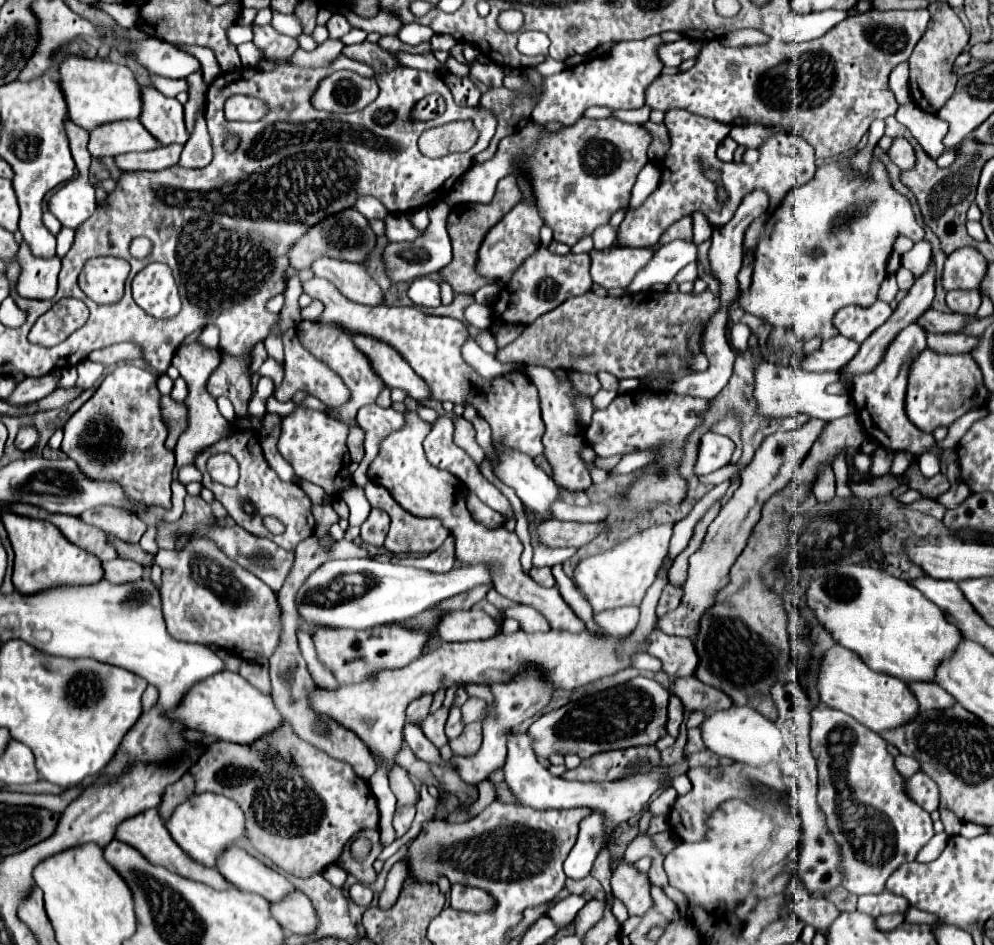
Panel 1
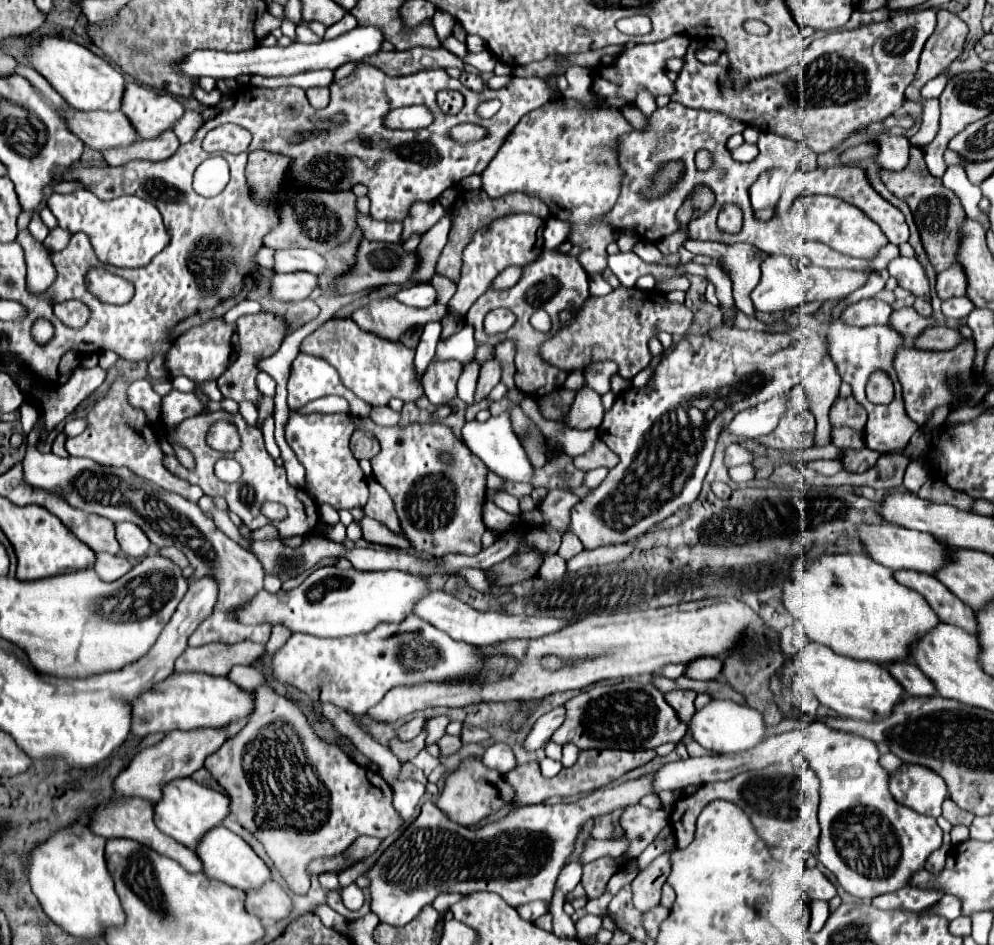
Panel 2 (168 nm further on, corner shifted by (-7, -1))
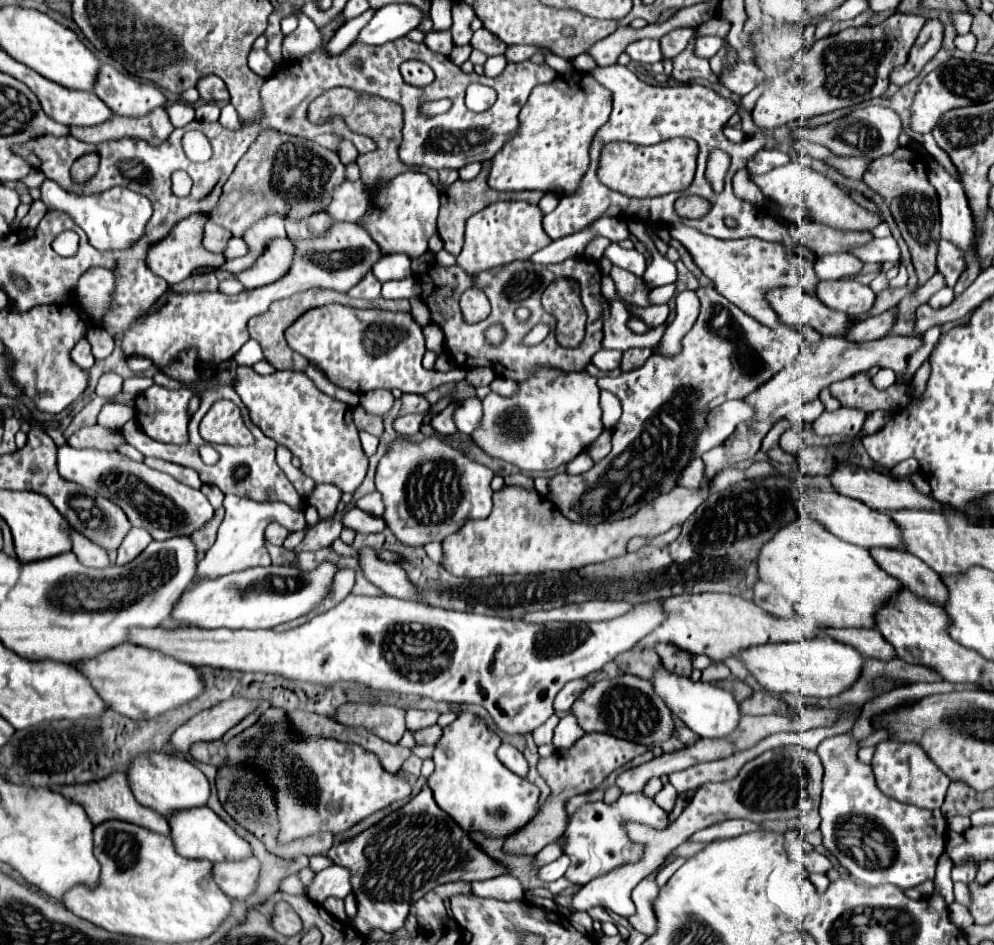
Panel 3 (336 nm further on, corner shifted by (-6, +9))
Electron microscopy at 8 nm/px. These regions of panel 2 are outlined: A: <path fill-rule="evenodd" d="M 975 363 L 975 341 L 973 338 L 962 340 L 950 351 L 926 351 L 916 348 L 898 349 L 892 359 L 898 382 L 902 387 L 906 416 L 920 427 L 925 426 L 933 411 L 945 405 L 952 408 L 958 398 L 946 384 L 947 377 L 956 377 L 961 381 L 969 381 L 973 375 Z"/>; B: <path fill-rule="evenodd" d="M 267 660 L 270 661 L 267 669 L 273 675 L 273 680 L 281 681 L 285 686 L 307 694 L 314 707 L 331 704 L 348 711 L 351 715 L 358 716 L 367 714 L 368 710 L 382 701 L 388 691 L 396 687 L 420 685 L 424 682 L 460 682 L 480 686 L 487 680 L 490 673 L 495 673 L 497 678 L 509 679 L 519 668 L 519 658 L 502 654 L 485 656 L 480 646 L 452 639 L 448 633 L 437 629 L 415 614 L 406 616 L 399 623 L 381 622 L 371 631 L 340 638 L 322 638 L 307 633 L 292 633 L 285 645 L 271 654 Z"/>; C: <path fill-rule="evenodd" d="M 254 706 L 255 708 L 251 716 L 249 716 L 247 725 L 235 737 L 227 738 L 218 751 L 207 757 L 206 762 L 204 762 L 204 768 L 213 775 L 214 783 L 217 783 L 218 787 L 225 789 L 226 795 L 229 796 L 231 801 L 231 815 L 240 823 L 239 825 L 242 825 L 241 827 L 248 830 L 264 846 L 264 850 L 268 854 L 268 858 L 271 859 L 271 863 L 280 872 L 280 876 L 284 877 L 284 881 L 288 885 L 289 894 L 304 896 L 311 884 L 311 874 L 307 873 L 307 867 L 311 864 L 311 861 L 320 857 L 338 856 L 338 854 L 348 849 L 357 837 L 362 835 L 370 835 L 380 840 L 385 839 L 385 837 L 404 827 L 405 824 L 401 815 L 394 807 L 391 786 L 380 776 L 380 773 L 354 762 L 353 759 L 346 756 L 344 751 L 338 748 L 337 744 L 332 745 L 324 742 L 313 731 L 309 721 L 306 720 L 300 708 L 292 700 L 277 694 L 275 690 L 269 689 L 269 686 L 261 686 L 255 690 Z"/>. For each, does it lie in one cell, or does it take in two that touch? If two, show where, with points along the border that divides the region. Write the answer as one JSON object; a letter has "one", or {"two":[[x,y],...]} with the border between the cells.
{"A":"one","B":"one","C":"one"}

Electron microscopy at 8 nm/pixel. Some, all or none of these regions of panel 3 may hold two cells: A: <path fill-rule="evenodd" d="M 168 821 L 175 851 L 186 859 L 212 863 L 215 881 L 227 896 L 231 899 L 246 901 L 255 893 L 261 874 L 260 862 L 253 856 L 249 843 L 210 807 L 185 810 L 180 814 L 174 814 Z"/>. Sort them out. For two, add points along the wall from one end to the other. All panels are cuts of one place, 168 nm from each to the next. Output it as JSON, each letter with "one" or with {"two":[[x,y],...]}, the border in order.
{"A":{"two":[[252,856],[241,861],[224,861],[213,864]]}}

